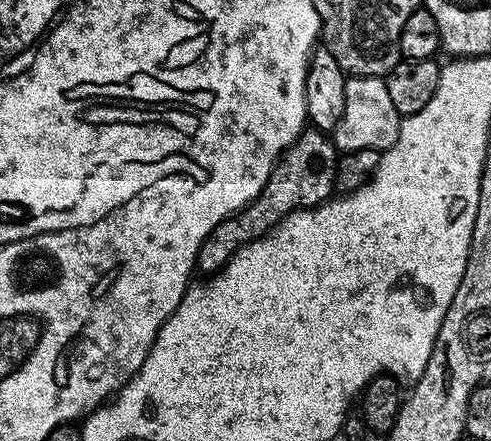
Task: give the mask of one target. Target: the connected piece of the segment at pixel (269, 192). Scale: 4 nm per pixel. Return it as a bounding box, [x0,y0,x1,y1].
[196,127,338,275]

